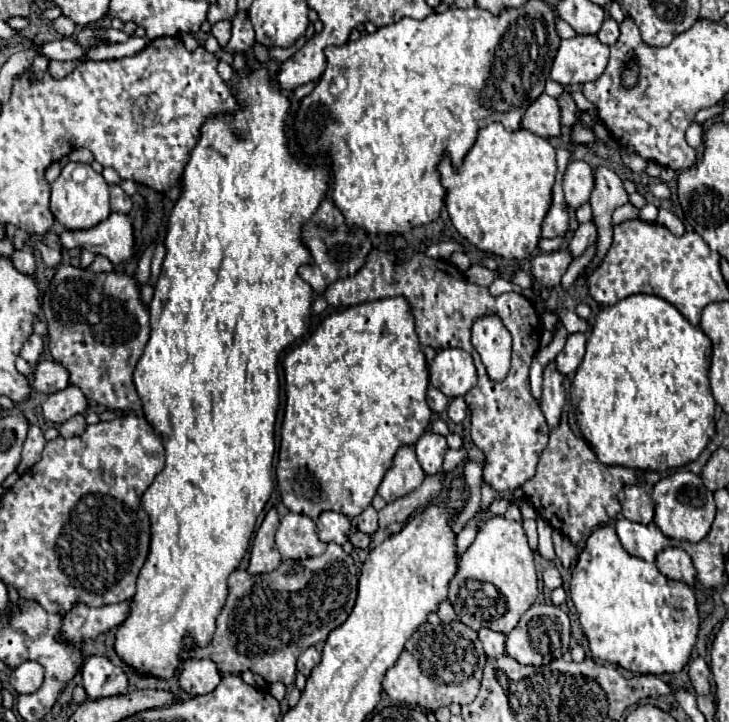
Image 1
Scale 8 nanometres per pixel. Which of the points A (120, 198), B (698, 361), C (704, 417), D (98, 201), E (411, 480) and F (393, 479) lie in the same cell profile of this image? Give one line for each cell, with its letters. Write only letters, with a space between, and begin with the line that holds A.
A
B C
D
E F

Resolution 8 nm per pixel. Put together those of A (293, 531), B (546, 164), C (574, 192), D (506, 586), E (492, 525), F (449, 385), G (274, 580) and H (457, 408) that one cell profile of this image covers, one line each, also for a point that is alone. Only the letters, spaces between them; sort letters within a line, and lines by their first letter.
A
B
C
D E
F
G
H

